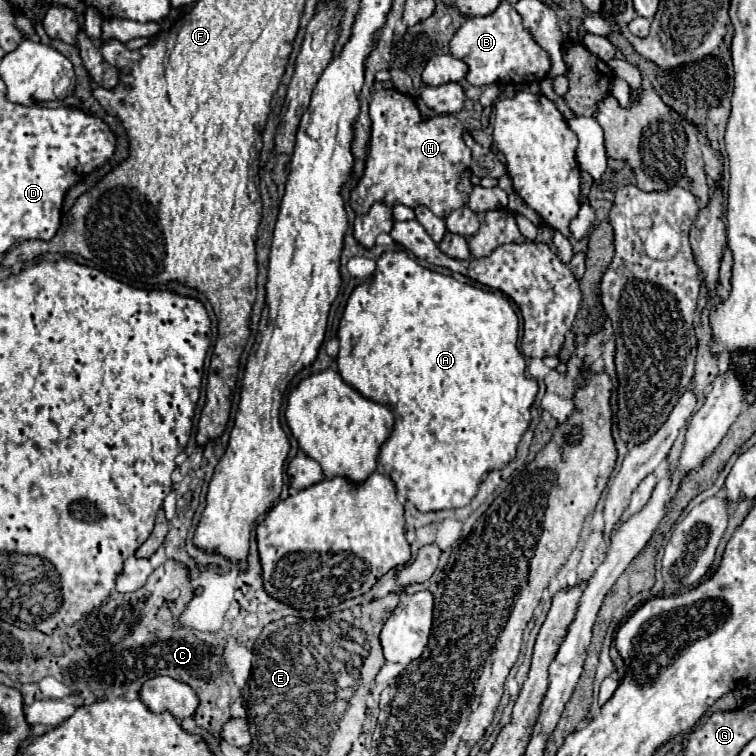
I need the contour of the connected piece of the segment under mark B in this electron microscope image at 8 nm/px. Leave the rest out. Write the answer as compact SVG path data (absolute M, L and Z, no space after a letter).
M500 2L488 16L466 18L450 42L450 54L468 64L466 80L472 86L488 86L500 80L514 84L540 82L552 66L548 52L536 44L534 36L522 26L520 14L508 2Z

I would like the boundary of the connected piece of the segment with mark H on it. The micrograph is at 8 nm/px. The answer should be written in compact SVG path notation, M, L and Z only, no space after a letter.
M390 88L390 90L376 90L370 94L370 120L372 120L372 132L370 132L364 174L350 192L350 206L356 214L368 212L374 202L384 202L388 206L404 204L408 208L426 206L440 218L446 218L456 208L466 206L468 194L472 190L470 150L462 140L464 128L456 116L446 114L446 116L434 116L428 122L420 122L420 114L414 100Z

